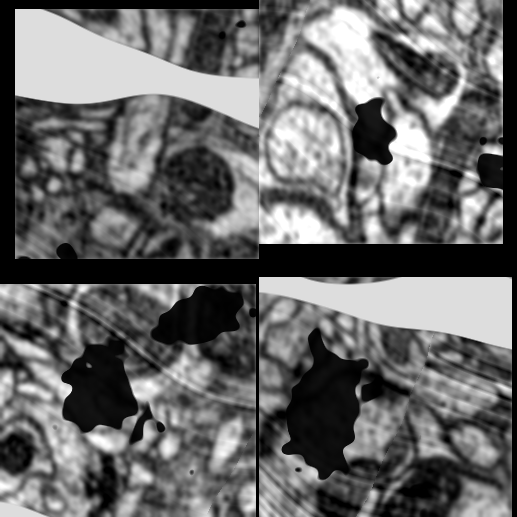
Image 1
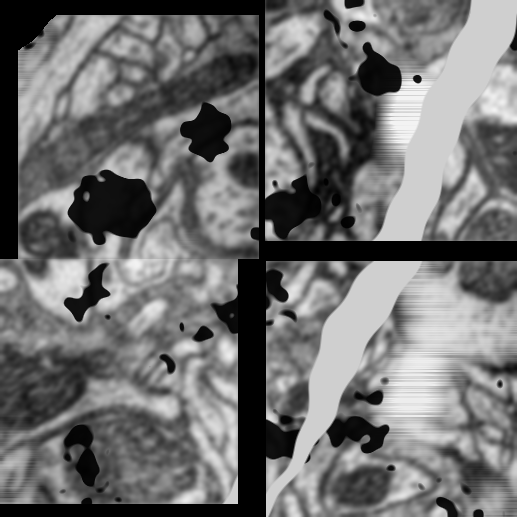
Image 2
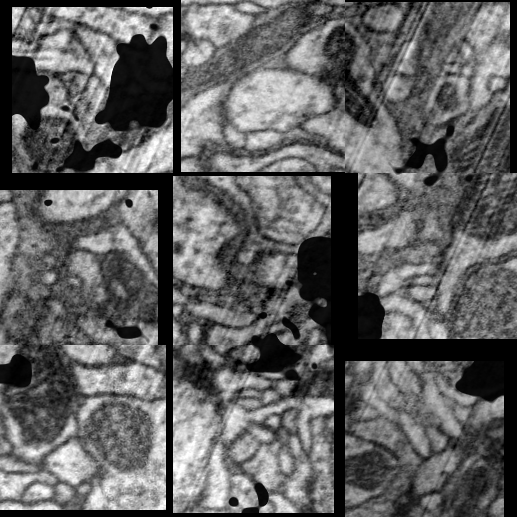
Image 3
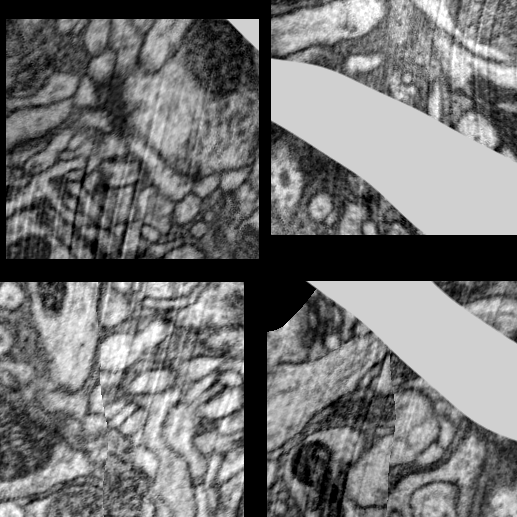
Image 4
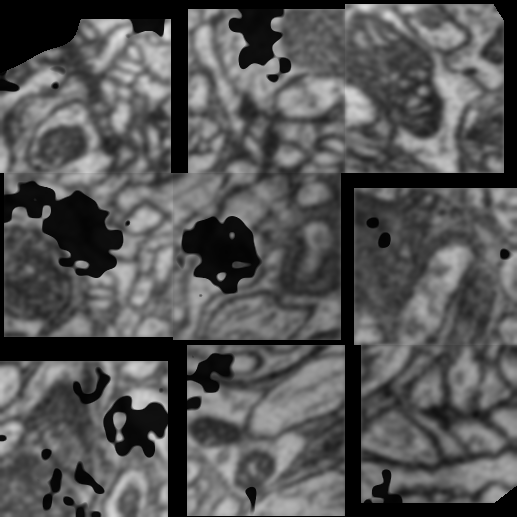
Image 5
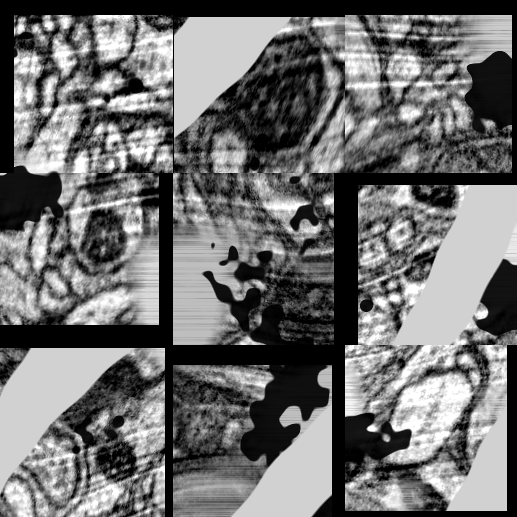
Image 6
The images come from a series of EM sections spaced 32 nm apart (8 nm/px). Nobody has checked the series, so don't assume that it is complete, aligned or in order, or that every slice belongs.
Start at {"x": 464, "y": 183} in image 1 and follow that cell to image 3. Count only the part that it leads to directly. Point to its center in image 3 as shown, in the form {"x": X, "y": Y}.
{"x": 196, "y": 53}

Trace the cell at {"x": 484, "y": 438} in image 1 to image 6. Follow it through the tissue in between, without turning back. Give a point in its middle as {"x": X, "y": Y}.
{"x": 228, "y": 154}

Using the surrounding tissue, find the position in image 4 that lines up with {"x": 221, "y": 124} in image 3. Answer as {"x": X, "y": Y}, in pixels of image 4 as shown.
{"x": 449, "y": 416}

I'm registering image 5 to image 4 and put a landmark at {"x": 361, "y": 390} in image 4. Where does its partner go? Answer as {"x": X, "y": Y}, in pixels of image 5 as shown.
{"x": 340, "y": 462}

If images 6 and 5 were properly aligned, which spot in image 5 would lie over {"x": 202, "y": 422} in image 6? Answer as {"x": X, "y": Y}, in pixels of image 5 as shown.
{"x": 434, "y": 230}

